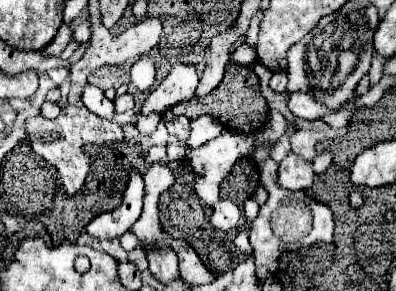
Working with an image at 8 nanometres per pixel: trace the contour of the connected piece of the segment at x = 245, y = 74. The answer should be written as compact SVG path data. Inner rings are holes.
M229 66L225 70L225 76L223 76L223 80L221 80L221 84L217 88L213 88L205 96L195 96L195 98L191 98L187 102L181 102L179 106L173 106L173 112L175 114L187 114L189 118L197 118L201 114L211 112L229 130L253 134L253 132L257 132L257 130L263 128L263 124L265 124L265 120L269 116L269 106L267 106L265 98L261 96L257 74L251 68L247 68L247 66ZM227 100L229 100L229 104L227 104Z

